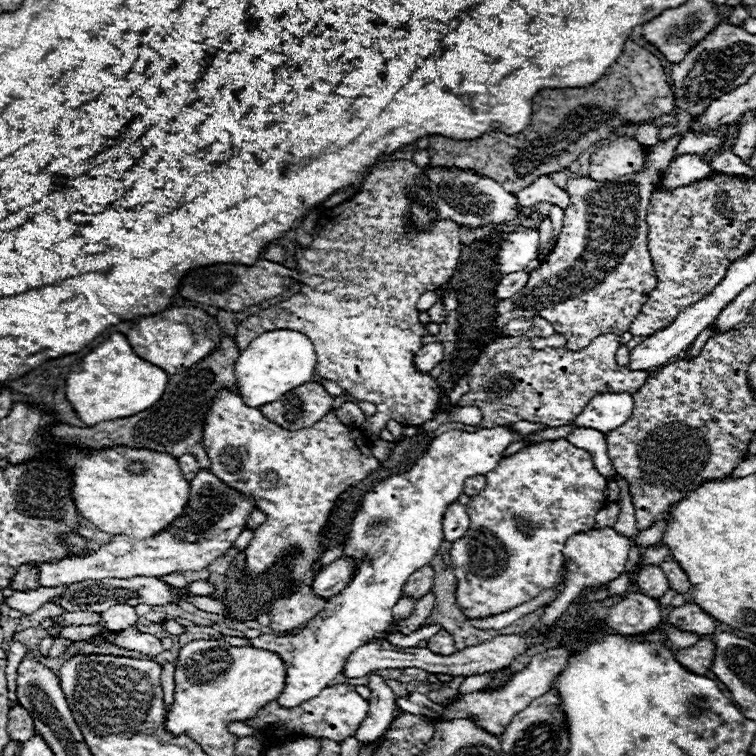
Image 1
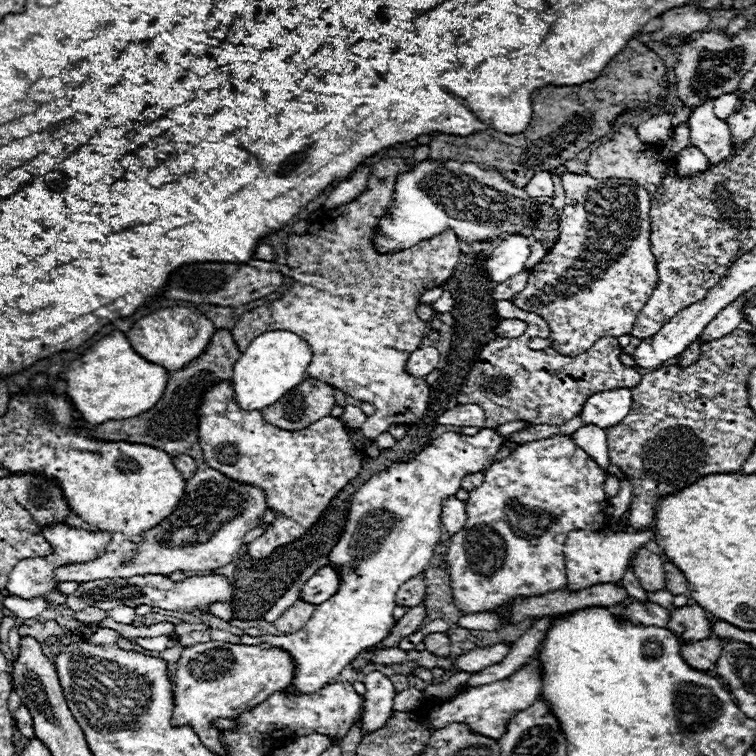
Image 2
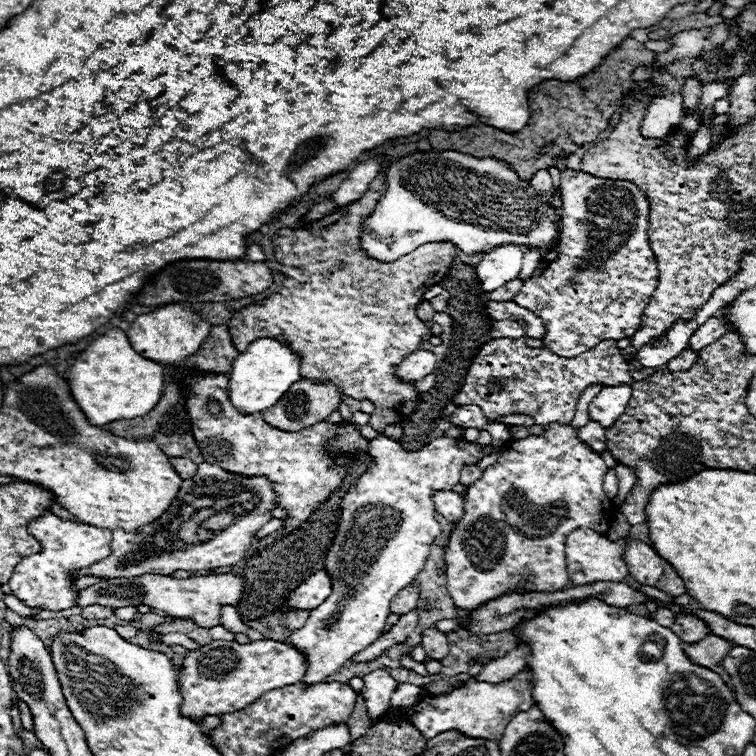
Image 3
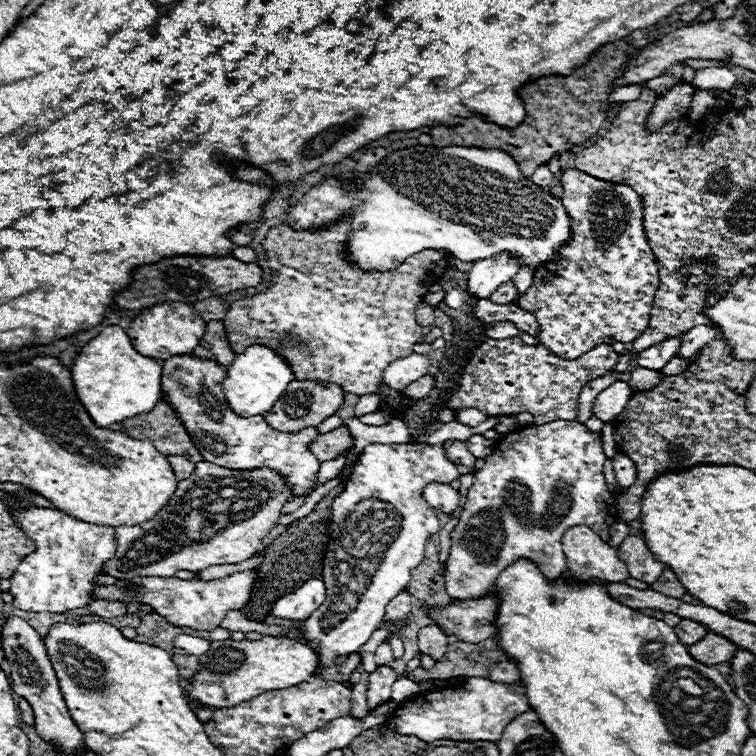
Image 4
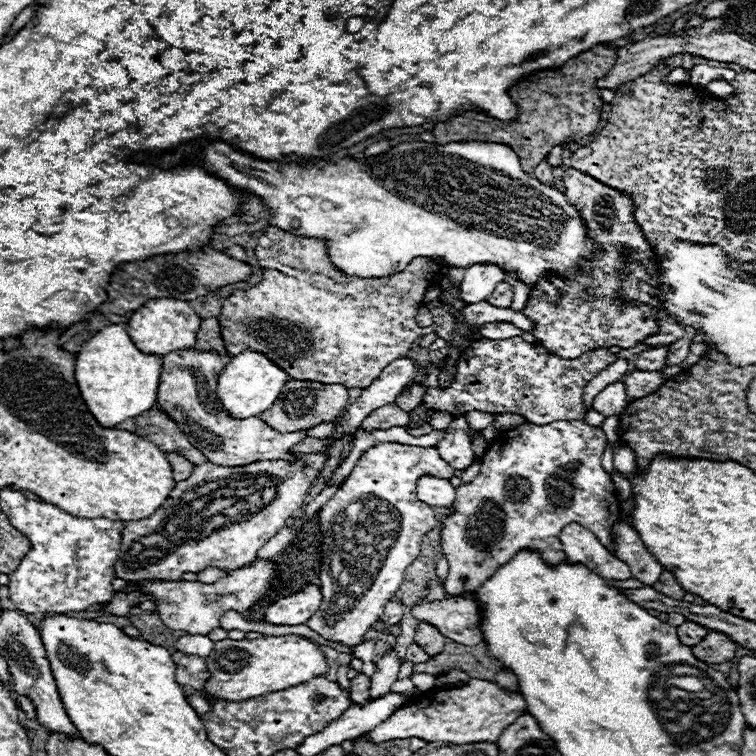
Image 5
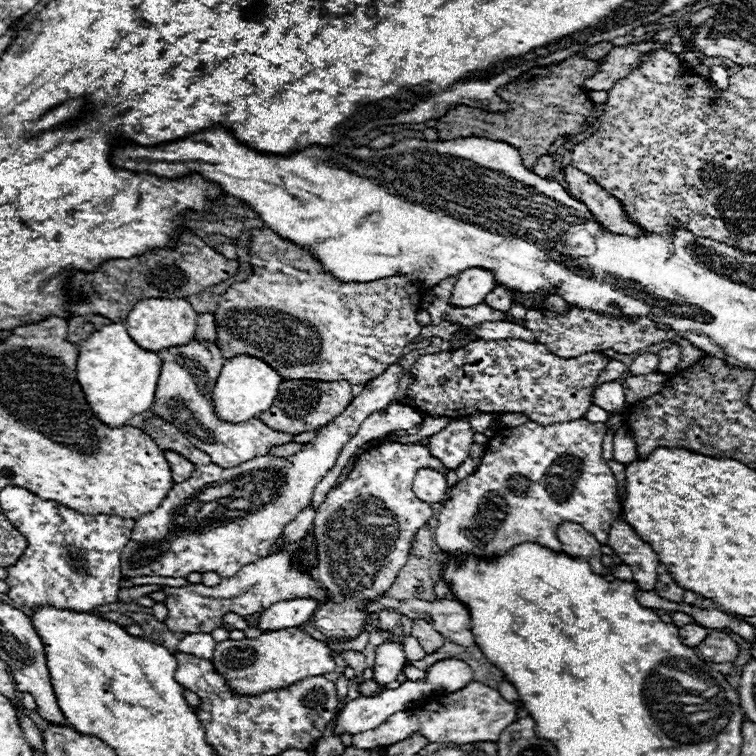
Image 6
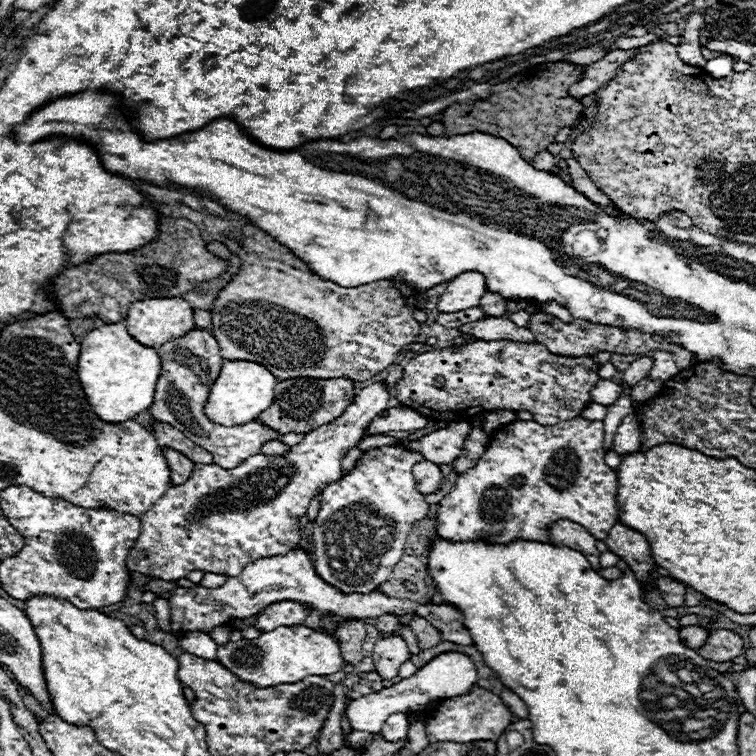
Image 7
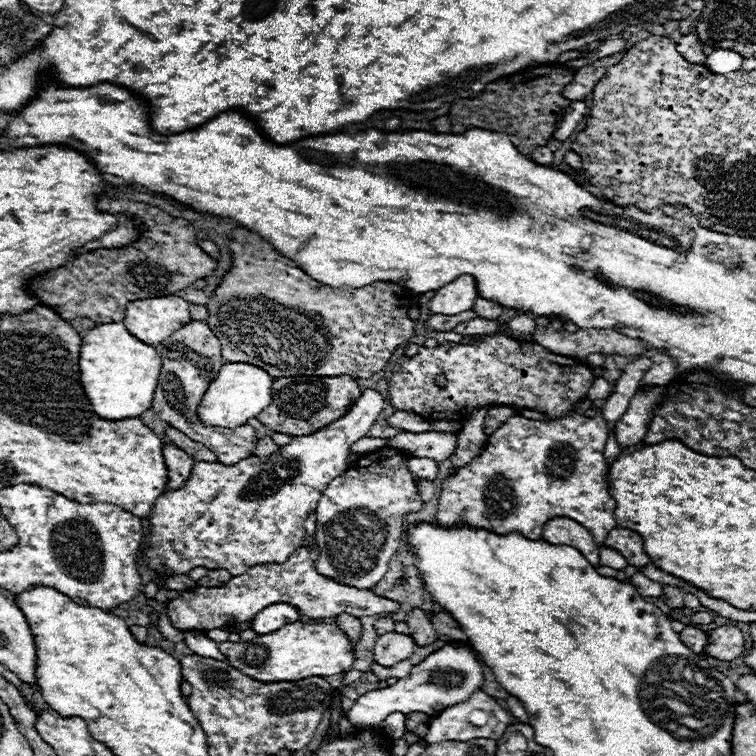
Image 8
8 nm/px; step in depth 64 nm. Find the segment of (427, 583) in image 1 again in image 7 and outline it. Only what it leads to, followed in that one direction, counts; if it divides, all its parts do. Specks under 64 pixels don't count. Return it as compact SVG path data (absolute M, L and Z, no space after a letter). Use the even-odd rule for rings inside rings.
M382 614L380 618L376 618L376 628L380 632L396 632L400 626L400 618L394 614Z

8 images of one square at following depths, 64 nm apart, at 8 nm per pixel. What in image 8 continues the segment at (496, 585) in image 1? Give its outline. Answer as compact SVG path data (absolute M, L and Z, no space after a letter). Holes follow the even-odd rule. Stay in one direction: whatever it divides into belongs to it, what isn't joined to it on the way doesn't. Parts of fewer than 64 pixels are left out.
M568 414L566 418L554 422L528 420L522 416L512 416L494 434L490 434L488 444L480 456L460 470L454 470L442 486L438 502L438 524L444 528L470 526L484 528L506 536L510 532L520 532L524 538L542 540L544 524L552 518L564 516L582 524L592 534L596 544L604 544L606 534L616 528L614 510L616 502L608 488L608 464L602 456L608 440L606 422L602 416L586 418L582 414Z

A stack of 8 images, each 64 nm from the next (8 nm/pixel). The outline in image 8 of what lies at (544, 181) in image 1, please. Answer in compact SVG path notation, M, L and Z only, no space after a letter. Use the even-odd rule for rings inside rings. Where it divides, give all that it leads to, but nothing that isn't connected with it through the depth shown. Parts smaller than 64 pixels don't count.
M538 146L534 152L532 152L532 156L530 156L536 164L540 164L540 166L552 166L552 160L554 160L554 152L552 150L548 150L546 146Z

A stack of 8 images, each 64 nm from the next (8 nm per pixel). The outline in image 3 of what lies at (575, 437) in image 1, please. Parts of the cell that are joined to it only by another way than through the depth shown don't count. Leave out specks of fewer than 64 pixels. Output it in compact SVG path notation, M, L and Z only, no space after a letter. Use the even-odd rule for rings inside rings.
M588 422L584 428L578 430L578 436L580 436L580 440L588 442L594 452L600 452L600 456L604 454L606 436L604 436L604 428L598 422Z

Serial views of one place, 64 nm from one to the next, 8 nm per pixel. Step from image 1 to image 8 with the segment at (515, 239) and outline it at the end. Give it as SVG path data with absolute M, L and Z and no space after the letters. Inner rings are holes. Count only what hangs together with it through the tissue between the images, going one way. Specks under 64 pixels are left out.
M458 276L454 282L442 286L430 302L430 310L434 314L458 314L470 310L478 298L476 278Z

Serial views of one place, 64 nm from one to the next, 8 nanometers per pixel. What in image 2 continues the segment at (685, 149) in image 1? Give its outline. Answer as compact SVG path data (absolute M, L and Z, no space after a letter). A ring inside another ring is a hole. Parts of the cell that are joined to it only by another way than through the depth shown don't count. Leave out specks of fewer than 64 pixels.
M712 102L696 108L690 118L690 144L696 146L710 164L718 164L732 158L732 142L730 128L726 122L718 120L712 112Z

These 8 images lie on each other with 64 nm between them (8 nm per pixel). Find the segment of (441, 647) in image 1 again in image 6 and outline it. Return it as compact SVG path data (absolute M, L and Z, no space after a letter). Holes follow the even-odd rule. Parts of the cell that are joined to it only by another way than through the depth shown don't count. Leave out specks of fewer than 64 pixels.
M414 620L414 626L412 626L412 636L420 642L420 646L432 654L436 652L446 640L432 628L432 624L428 624L426 620Z

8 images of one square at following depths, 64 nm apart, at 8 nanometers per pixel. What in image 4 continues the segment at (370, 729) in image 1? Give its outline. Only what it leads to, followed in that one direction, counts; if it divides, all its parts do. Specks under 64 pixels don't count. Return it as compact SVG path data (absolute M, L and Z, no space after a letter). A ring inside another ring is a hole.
M378 666L370 676L368 676L368 708L378 708L380 704L386 704L390 700L390 690L392 684L398 680L396 672L390 666Z

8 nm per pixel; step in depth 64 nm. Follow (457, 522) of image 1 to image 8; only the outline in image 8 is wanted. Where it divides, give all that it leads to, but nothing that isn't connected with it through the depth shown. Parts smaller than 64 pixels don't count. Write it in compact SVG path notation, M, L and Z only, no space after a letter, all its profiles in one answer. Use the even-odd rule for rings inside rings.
M412 456L410 462L408 462L408 470L412 472L414 478L428 480L428 482L436 482L436 476L438 476L438 464L430 458Z

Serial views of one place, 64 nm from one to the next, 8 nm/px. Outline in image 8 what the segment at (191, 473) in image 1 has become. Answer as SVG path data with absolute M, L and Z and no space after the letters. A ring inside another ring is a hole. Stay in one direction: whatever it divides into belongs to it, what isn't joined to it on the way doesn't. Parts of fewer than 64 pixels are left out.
M164 444L162 454L164 454L164 462L168 466L168 484L166 484L166 490L182 488L186 484L190 472L192 472L194 460L186 452L180 452L180 448L176 448L172 444Z

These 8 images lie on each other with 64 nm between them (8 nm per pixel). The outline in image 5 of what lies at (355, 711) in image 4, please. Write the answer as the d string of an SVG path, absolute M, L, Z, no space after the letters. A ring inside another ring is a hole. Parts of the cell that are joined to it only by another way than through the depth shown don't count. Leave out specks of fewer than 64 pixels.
M360 674L358 678L352 680L350 686L350 698L354 704L366 704L368 702L368 688L370 688L370 678L366 674Z

